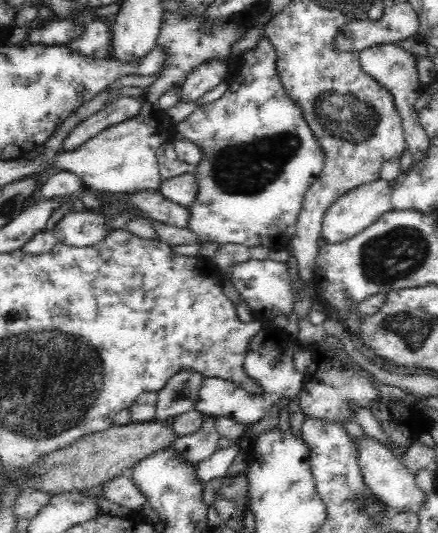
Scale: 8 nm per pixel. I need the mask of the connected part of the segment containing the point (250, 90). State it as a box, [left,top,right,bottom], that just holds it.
[176,34,324,251]

